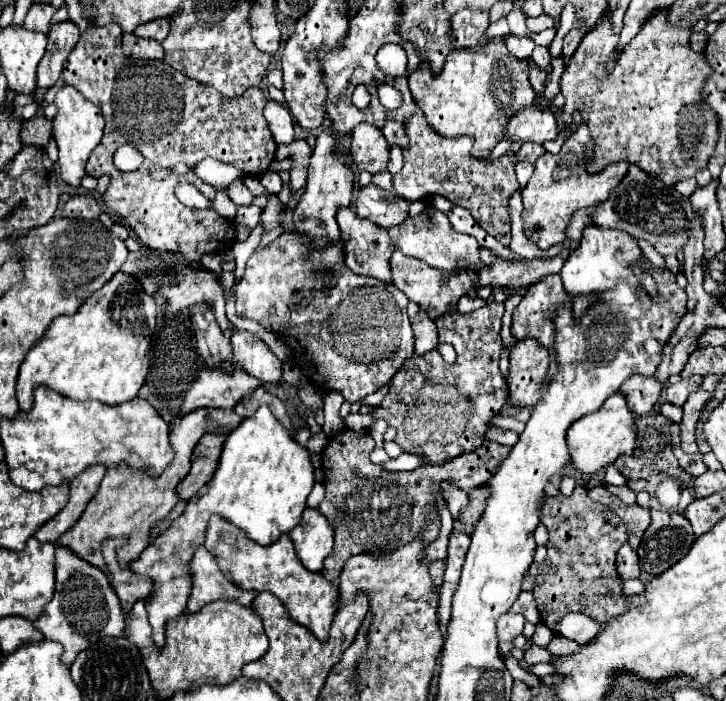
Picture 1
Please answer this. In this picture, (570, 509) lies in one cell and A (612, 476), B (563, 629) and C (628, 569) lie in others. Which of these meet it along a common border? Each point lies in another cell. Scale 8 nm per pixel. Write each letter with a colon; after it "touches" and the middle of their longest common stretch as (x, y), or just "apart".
A: apart
B: touches (578, 612)
C: touches (615, 561)

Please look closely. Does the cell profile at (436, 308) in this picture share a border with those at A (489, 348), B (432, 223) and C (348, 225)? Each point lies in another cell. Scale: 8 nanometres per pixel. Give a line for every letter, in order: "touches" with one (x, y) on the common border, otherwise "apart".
A: touches (446, 312)
B: touches (423, 261)
C: touches (389, 264)

